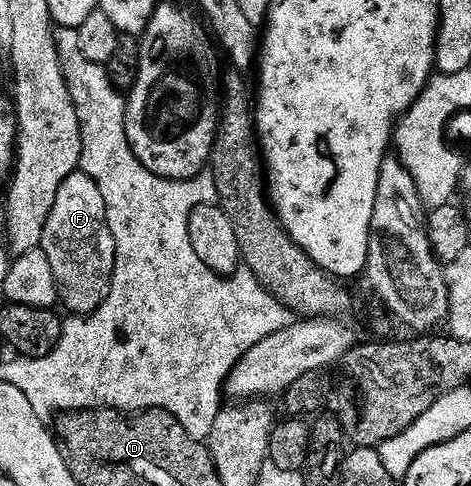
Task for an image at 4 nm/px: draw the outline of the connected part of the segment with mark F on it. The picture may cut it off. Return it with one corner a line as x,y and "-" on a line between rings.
84,170
72,172
63,182
55,198
55,206
49,213
47,236
57,247
56,259
59,261
59,280
63,285
63,304
84,318
104,306
109,292
113,289
113,276
117,272
117,239
109,225
109,201
105,200
100,186

